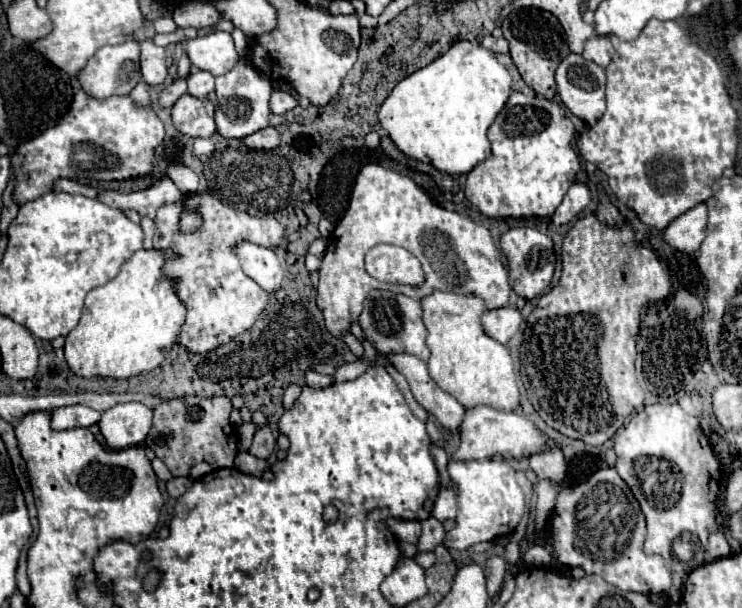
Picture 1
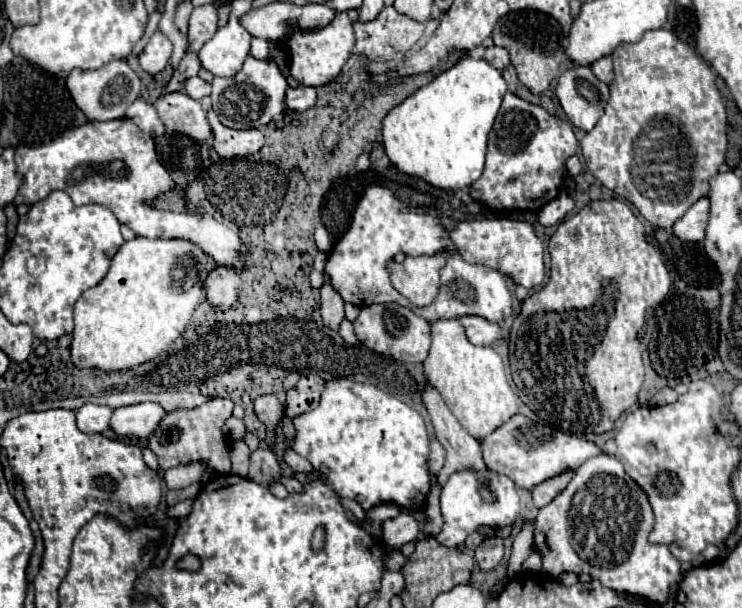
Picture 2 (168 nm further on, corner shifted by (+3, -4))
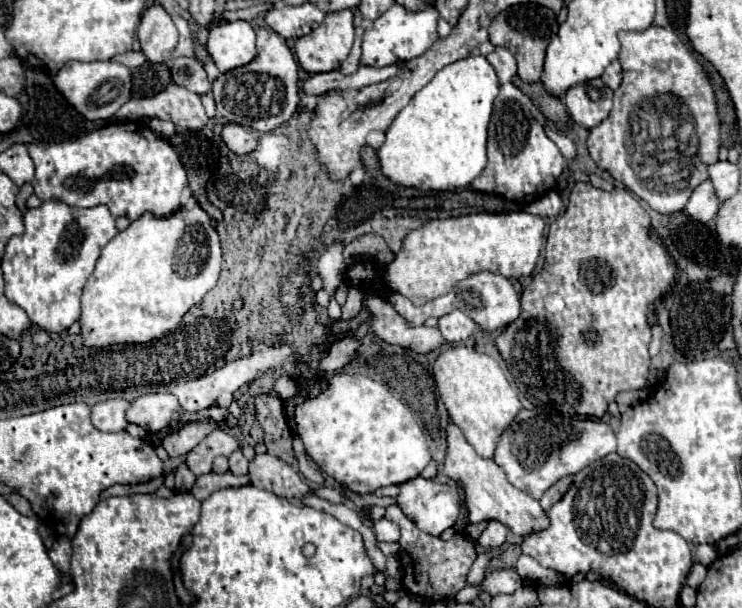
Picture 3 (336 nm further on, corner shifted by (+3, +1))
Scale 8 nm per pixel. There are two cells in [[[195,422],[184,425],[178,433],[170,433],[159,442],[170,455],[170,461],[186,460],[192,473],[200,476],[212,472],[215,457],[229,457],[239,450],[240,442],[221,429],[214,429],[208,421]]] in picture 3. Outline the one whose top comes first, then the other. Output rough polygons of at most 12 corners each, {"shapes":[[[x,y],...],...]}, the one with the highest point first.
{"shapes":[[[208,421],[184,425],[160,439],[170,461],[188,453],[213,431]],[[221,429],[208,433],[186,458],[200,476],[217,456],[229,457],[240,442]]]}

